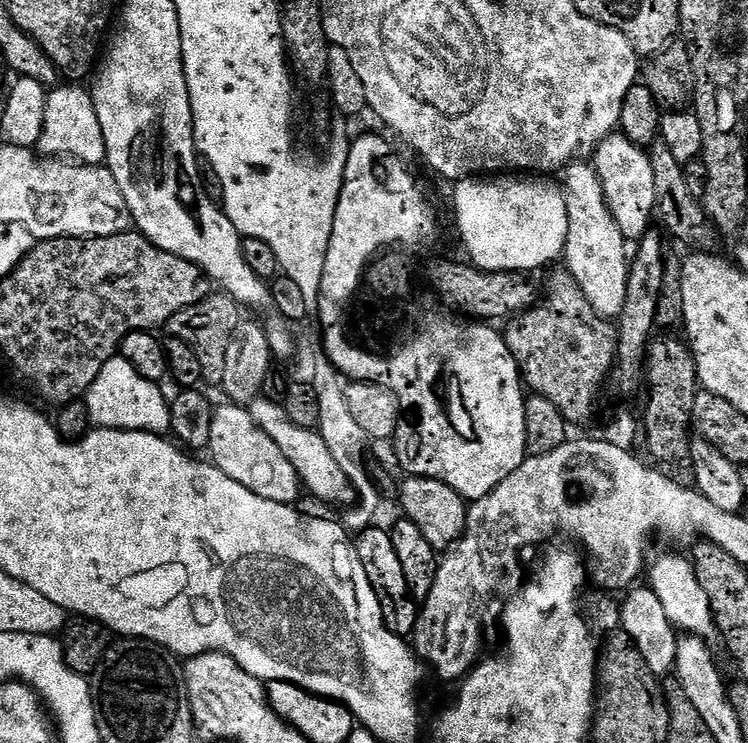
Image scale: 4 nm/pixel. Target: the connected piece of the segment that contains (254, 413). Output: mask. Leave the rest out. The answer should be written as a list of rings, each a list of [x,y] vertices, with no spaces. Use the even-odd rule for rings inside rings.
[[[257,398],[247,405],[247,410],[257,426],[270,436],[274,446],[282,450],[286,462],[294,466],[301,485],[307,491],[309,488],[318,499],[325,500],[328,504],[344,504],[348,499],[353,499],[353,487],[343,474],[341,466],[335,462],[326,442],[323,441],[316,428],[294,426],[294,422],[288,420],[283,403],[274,400]]]

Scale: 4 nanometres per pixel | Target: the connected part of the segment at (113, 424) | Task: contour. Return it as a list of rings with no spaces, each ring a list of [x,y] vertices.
[[[117,354],[99,371],[98,378],[84,397],[88,421],[95,429],[126,429],[128,432],[167,435],[171,431],[170,402],[159,388],[155,381],[137,374]]]

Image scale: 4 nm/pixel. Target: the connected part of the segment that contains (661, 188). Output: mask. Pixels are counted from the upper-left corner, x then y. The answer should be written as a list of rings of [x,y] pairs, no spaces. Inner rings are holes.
[[[661,138],[656,139],[647,149],[650,167],[654,170],[654,198],[656,207],[654,216],[657,221],[661,220],[663,231],[674,239],[689,244],[692,250],[700,254],[708,254],[718,239],[718,233],[712,226],[711,220],[704,213],[704,206],[701,201],[695,200],[686,187],[684,177],[684,165],[680,164],[677,158],[670,152],[670,147]]]

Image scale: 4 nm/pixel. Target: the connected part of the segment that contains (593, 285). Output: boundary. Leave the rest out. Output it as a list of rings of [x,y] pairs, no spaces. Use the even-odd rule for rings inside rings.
[[[579,163],[569,164],[562,172],[568,219],[562,260],[568,263],[567,275],[576,280],[582,294],[586,294],[586,302],[590,302],[590,306],[602,319],[615,321],[622,315],[626,303],[630,252],[624,249],[624,235],[610,214],[595,167],[591,163]]]

